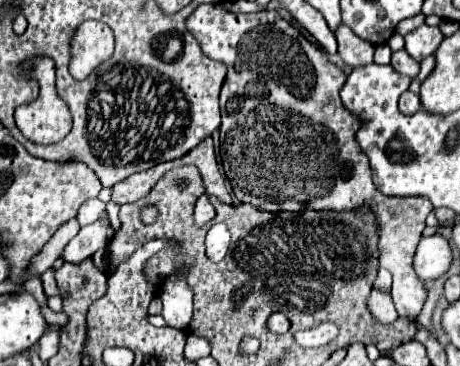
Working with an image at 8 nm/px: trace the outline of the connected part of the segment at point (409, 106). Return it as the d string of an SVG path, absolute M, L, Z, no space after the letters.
M405 91L399 99L399 111L403 115L413 115L415 111L421 109L421 103L419 103L419 95L411 93L411 91Z

